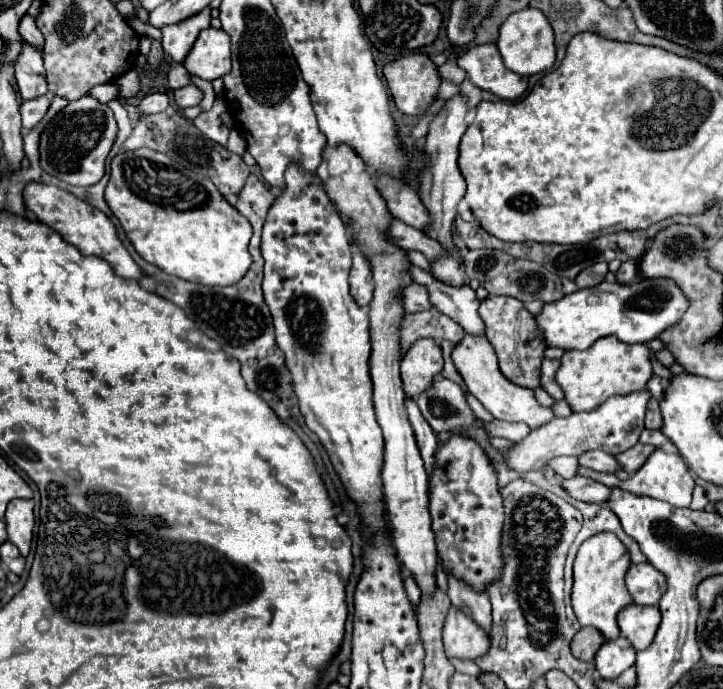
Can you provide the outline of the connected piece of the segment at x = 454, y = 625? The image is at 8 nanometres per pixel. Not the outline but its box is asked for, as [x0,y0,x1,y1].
[444,606,490,660]

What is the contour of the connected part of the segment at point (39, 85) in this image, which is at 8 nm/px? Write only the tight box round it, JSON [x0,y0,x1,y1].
[14,44,48,100]

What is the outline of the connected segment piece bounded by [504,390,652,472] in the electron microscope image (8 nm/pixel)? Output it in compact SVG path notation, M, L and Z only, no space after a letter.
M638 390L636 394L612 396L596 410L574 412L568 418L554 418L548 424L532 430L514 448L504 450L504 458L510 468L526 472L540 470L554 456L578 456L588 450L604 450L608 454L620 454L638 442L638 436L644 430L644 412L650 398L652 398L650 390Z

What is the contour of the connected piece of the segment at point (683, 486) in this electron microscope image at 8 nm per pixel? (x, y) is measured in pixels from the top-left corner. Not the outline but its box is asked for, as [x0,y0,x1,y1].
[590,448,694,508]

